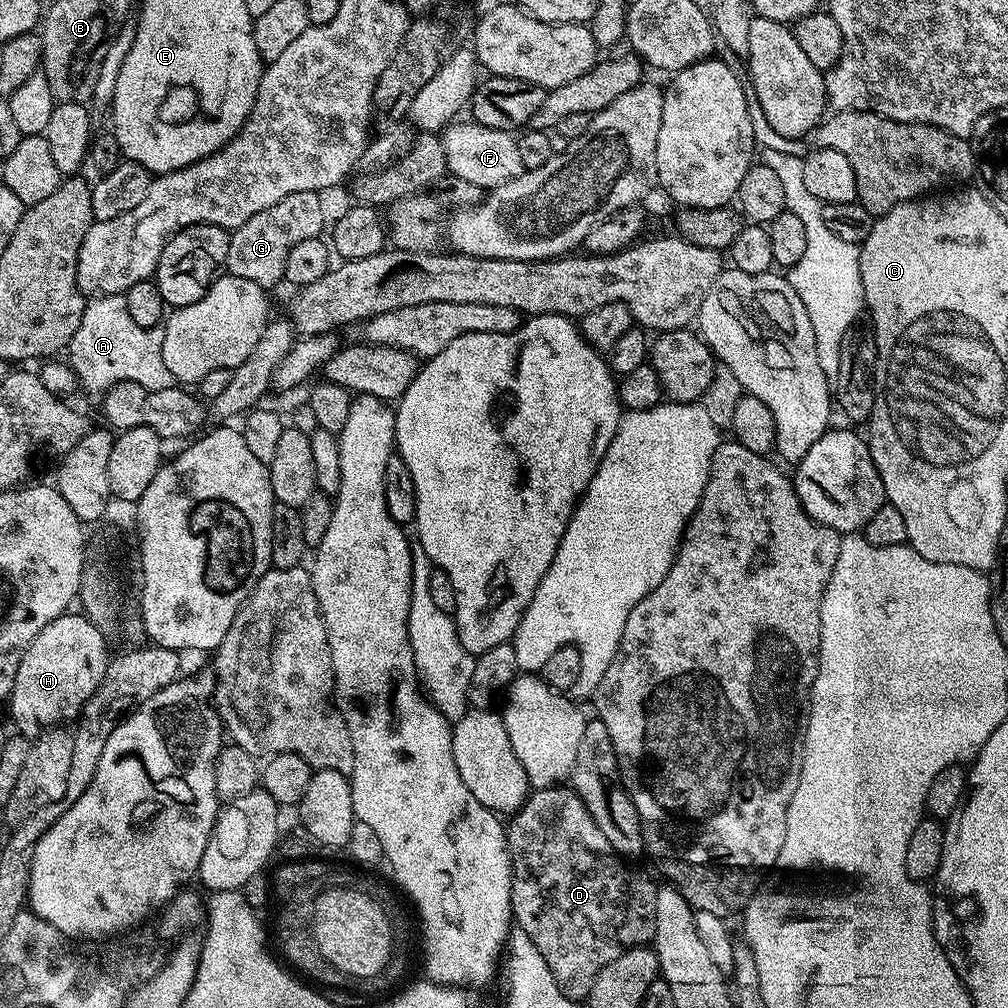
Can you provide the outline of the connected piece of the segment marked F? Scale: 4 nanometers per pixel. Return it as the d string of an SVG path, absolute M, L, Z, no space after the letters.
M452 122L442 132L444 153L451 175L456 175L468 184L477 184L478 187L484 188L483 190L491 190L524 173L522 158L518 155L516 136L513 133L484 128L475 122L467 123Z

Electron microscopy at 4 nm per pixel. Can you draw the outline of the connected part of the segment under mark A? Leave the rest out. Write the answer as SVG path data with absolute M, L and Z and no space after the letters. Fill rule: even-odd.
M123 294L99 295L85 303L82 323L74 330L74 338L70 338L66 360L76 373L79 387L93 392L96 398L103 397L113 384L122 382L138 382L138 386L146 386L146 390L162 390L174 384L170 370L166 370L166 361L162 359L163 341L163 327L143 328L130 318Z

